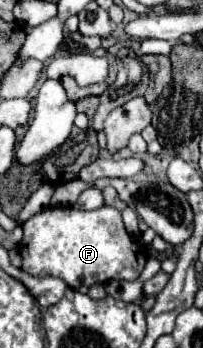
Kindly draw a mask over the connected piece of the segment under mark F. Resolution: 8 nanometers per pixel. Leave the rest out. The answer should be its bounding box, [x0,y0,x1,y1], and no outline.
[19,205,147,289]

